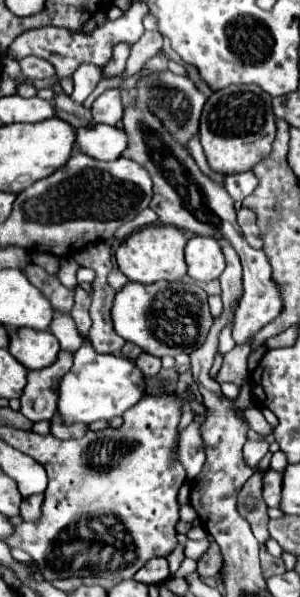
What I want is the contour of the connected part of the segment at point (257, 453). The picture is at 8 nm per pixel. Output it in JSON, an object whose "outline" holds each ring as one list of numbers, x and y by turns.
{"outline":[[247,440,243,446,243,458,245,458,247,466,251,466,251,468,255,468,267,452,269,452,269,444,265,440]]}

